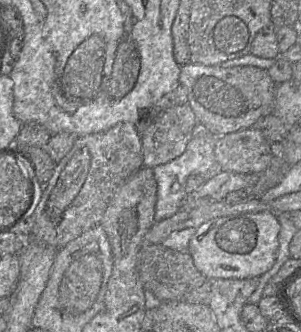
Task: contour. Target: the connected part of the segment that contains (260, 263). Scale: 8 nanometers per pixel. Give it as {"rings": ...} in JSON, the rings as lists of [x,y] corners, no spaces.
{"rings":[[[271,210],[215,218],[196,228],[188,252],[198,271],[210,280],[258,278],[276,260],[279,232],[277,214]]]}

